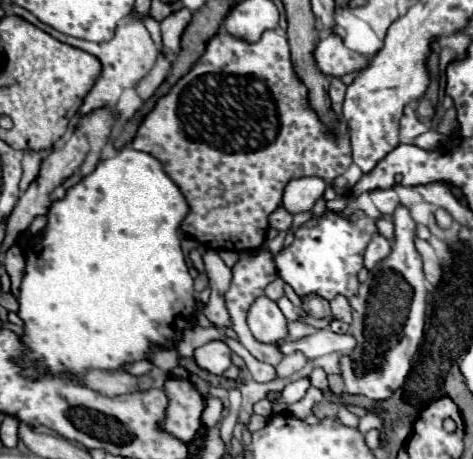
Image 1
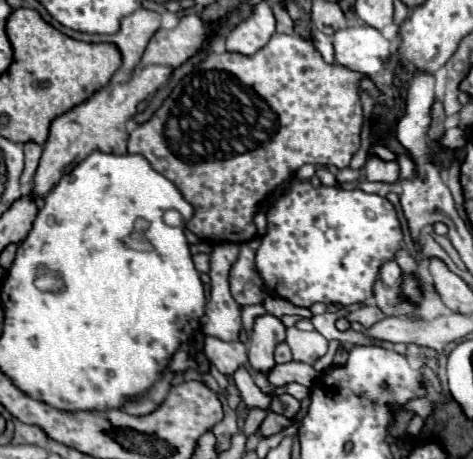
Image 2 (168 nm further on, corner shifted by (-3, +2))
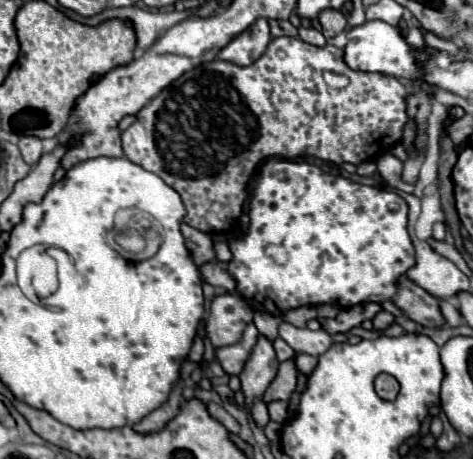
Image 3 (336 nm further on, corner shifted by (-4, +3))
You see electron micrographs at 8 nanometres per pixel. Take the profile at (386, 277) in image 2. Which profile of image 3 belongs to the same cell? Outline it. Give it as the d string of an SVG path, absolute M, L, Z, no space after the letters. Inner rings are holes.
M405 277L399 281L399 289L393 301L397 307L401 307L407 313L409 319L421 323L423 327L443 327L445 325L445 317L441 315L439 301Z

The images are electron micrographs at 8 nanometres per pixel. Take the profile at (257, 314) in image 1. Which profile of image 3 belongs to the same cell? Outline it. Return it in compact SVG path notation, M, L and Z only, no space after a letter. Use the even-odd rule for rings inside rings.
M259 337L257 345L251 351L249 361L245 363L245 369L241 371L241 391L245 395L245 405L251 405L255 399L261 399L269 383L277 375L279 361L273 351L273 343L265 337Z

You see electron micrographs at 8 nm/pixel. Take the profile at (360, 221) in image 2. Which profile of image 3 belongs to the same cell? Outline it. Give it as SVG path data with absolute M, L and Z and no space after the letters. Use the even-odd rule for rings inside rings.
M267 159L253 183L251 183L251 199L249 199L249 231L245 237L229 241L229 249L231 249L231 261L227 263L227 271L231 273L231 277L235 277L235 293L237 297L243 297L243 301L247 301L251 305L251 309L255 311L273 311L273 313L285 313L289 309L297 309L303 305L325 305L331 303L339 309L347 309L359 303L383 303L387 299L393 299L397 293L397 283L399 279L411 269L411 265L415 265L415 249L411 243L411 237L407 233L407 203L393 193L393 189L387 187L369 187L363 183L355 183L347 177L341 175L329 175L325 173L321 167L307 163L307 161L289 161L289 159Z

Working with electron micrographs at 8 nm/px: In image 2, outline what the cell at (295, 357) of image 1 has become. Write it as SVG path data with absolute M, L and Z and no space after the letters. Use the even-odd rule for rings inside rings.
M288 328L286 344L292 350L294 362L314 364L318 358L322 358L328 350L328 340L318 332L302 332L298 328Z

